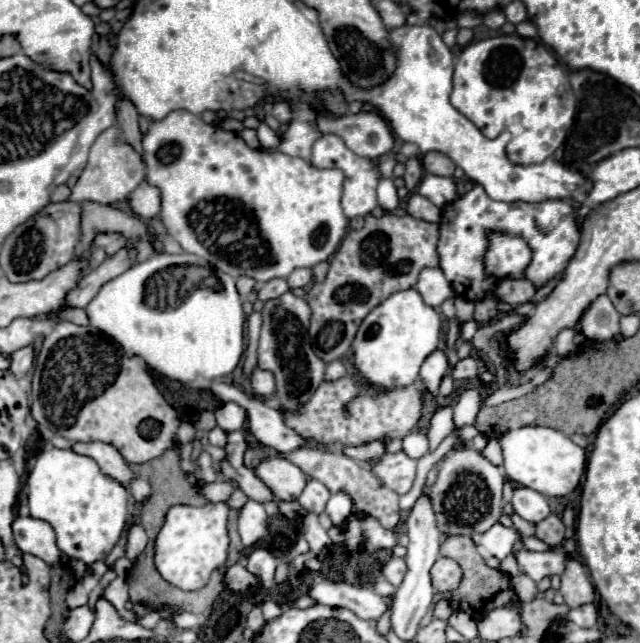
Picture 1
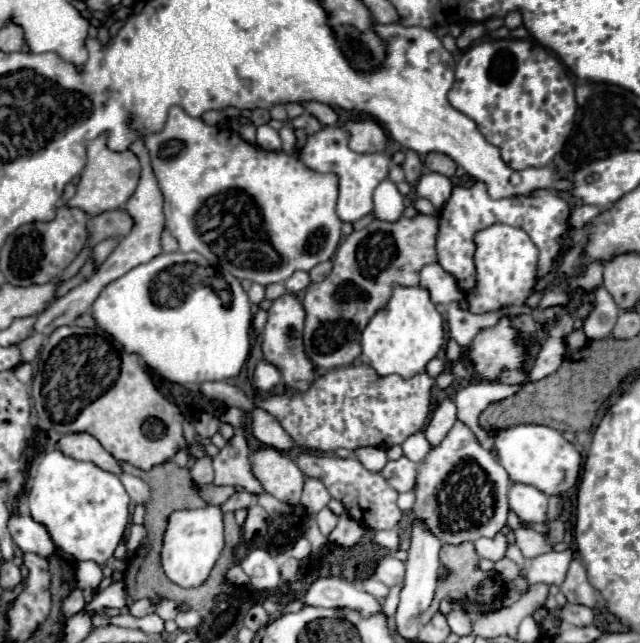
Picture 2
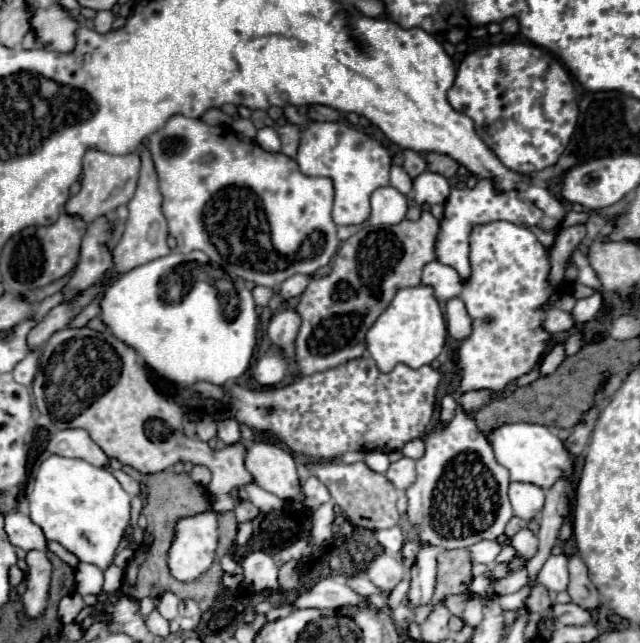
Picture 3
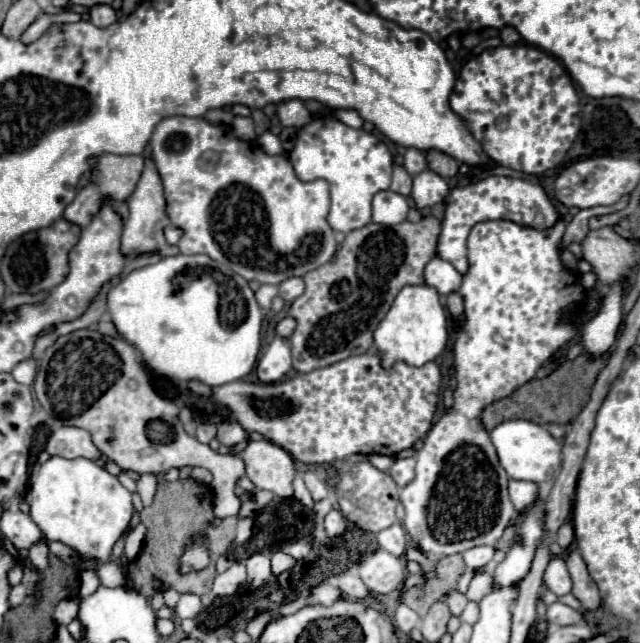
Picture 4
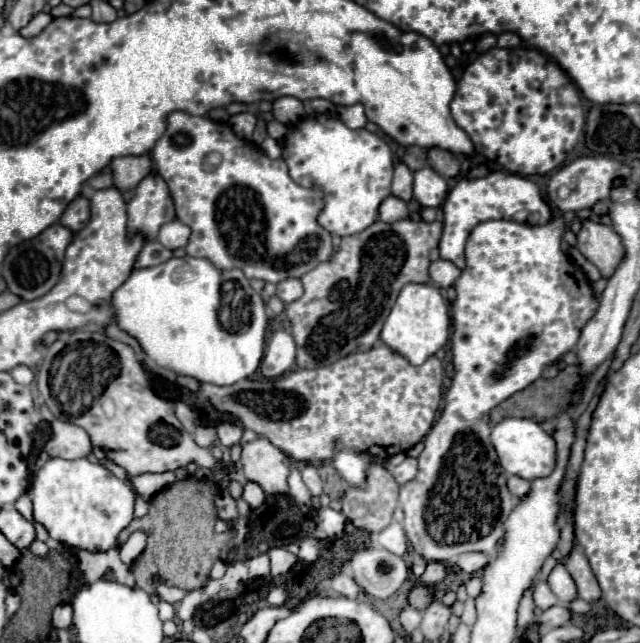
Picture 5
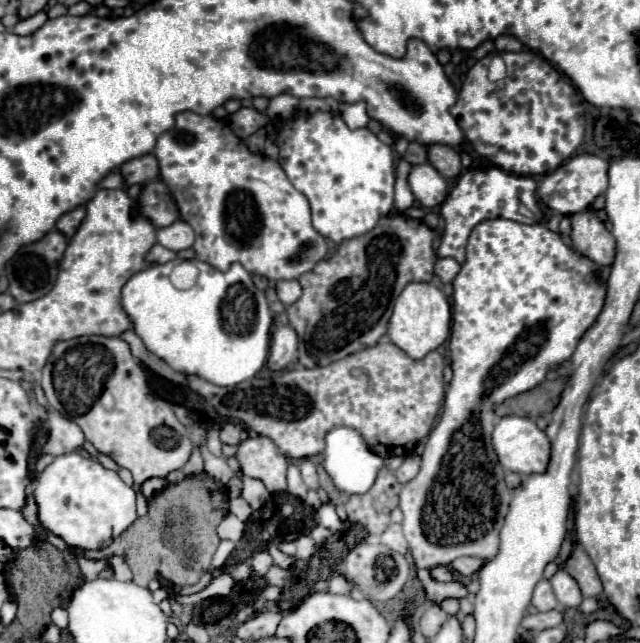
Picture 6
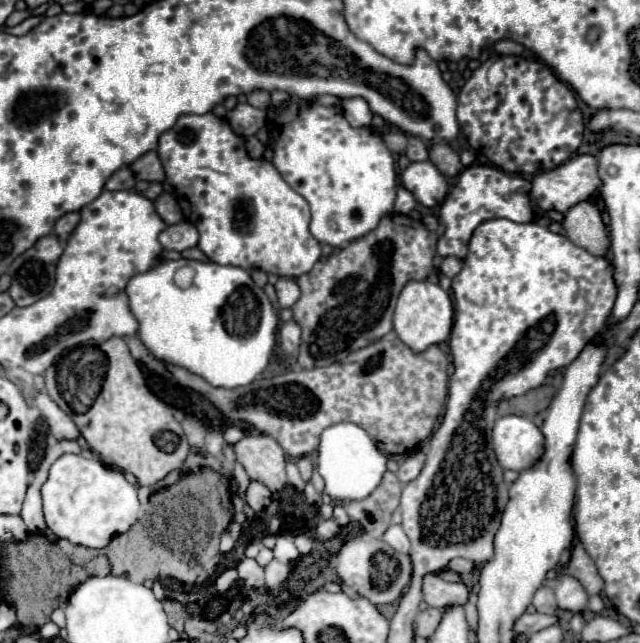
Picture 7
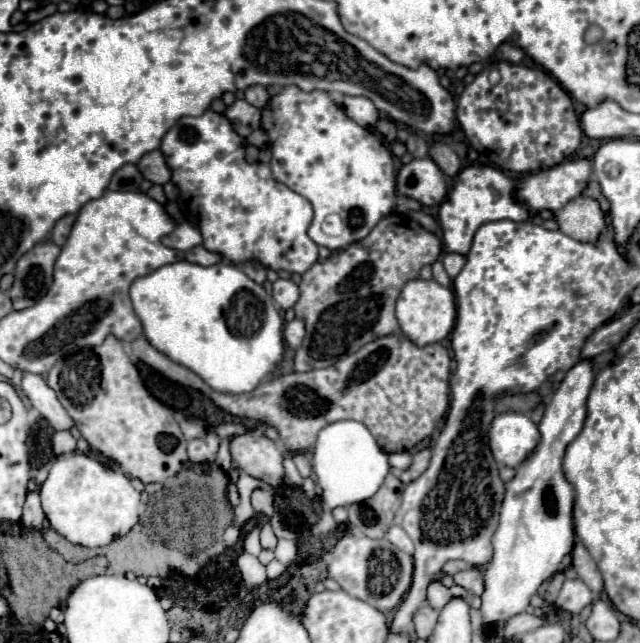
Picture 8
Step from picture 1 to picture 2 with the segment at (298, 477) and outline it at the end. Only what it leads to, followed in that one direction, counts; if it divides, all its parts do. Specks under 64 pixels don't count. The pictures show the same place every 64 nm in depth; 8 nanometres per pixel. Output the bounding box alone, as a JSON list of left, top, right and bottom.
[252,446,304,504]

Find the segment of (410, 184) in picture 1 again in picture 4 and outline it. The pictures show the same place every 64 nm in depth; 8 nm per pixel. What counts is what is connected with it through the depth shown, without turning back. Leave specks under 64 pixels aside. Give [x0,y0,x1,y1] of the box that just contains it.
[404,148,428,176]

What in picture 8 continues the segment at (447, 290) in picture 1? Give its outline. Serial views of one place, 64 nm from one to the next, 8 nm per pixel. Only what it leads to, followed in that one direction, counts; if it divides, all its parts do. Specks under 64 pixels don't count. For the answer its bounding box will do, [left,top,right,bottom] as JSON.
[442,252,466,278]

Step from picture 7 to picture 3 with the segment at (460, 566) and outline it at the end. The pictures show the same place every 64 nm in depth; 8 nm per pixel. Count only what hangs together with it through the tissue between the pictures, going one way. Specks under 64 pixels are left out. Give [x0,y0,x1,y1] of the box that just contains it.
[470,540,500,564]

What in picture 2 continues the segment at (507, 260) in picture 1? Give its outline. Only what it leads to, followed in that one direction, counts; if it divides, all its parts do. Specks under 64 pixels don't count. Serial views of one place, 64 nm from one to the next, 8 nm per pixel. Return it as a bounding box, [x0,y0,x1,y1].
[464,224,538,314]

